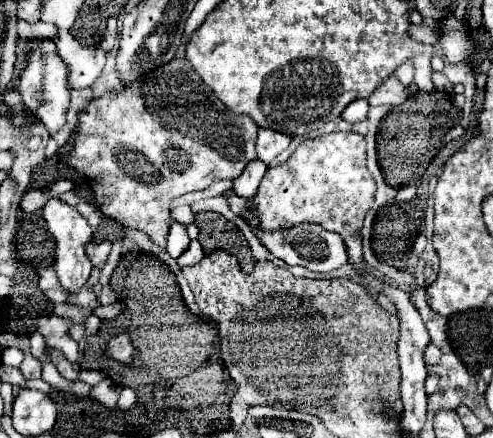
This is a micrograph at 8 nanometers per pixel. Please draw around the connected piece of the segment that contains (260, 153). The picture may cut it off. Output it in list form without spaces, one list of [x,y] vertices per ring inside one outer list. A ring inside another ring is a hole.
[[[259,129],[259,137],[257,137],[257,157],[263,163],[271,163],[281,151],[285,151],[289,147],[291,137],[271,131],[271,129]]]

